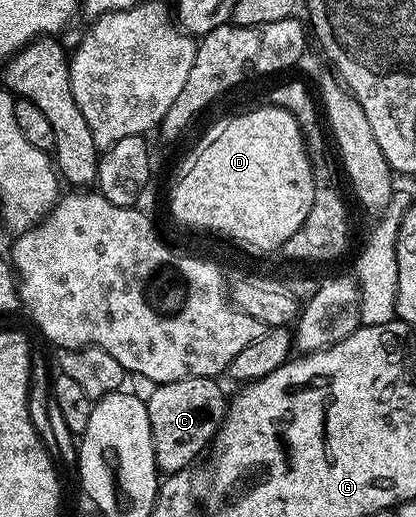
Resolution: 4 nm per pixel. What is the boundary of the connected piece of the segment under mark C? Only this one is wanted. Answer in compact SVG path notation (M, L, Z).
M186 377L185 379L170 381L164 385L156 384L153 396L147 400L147 410L149 411L149 427L153 435L155 462L160 474L166 475L190 470L192 468L190 465L202 453L204 456L205 450L212 444L229 408L228 394L223 394L223 389L218 385L219 383L214 377Z

